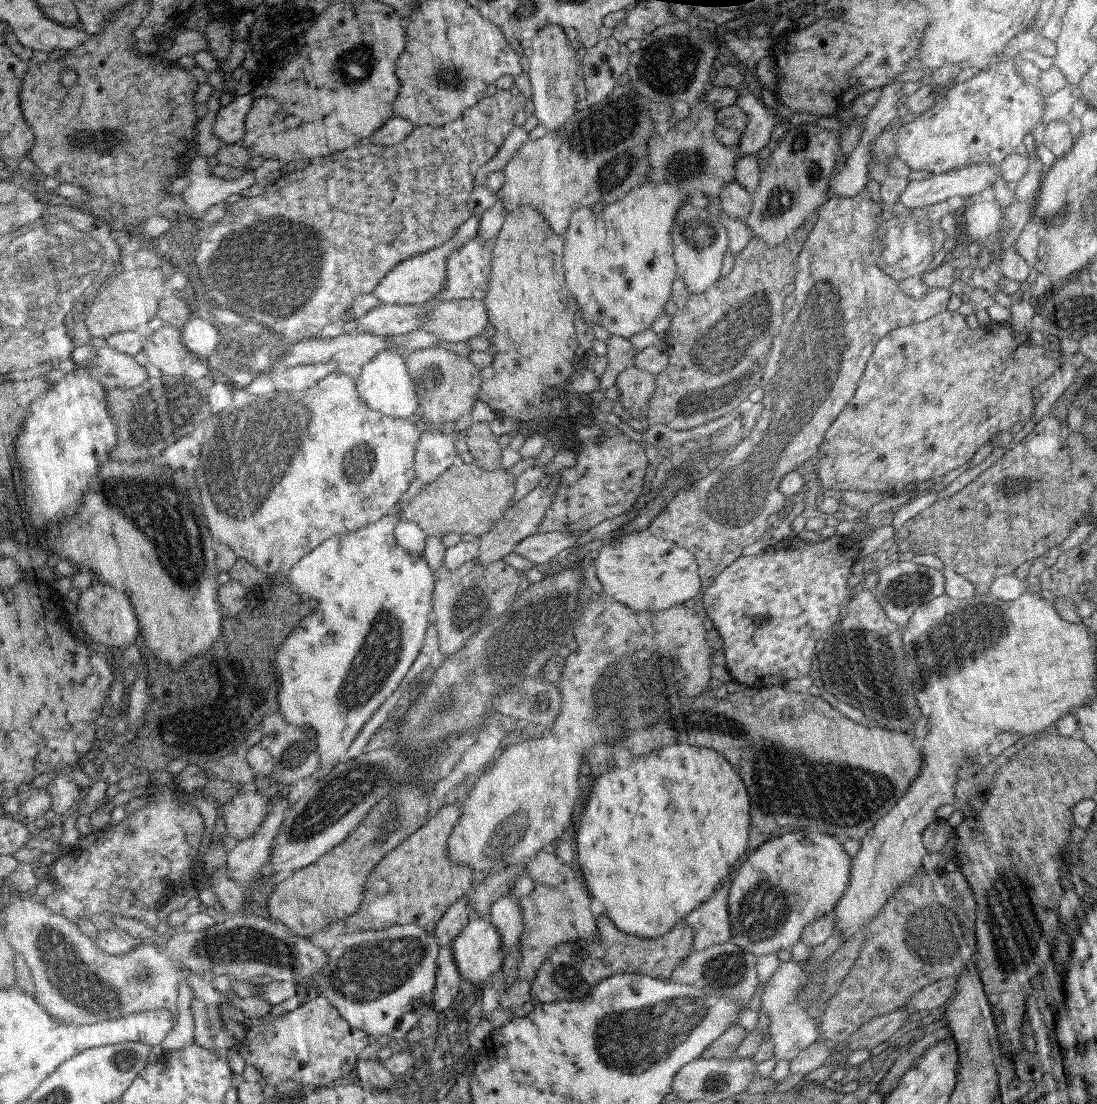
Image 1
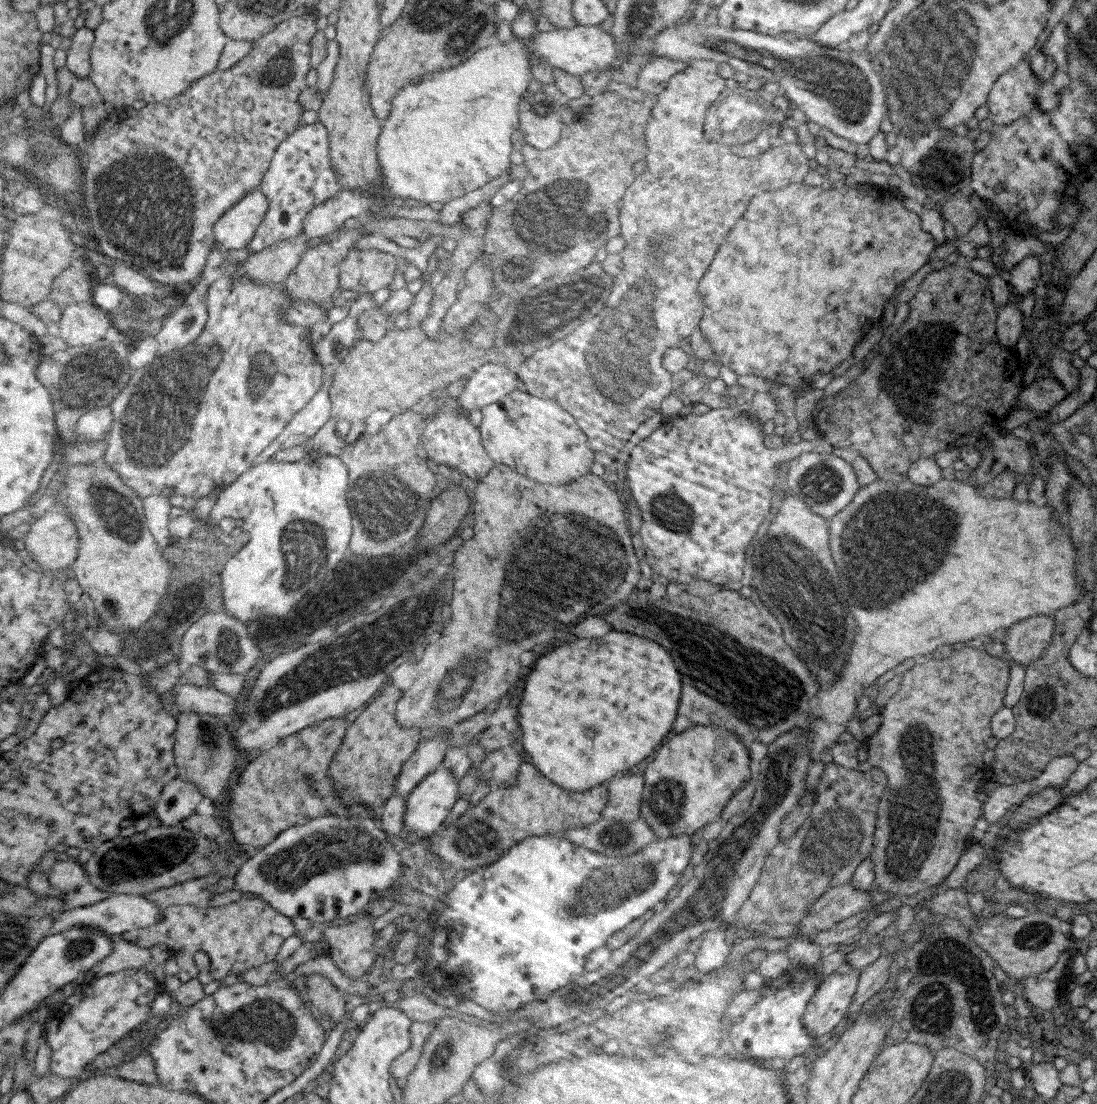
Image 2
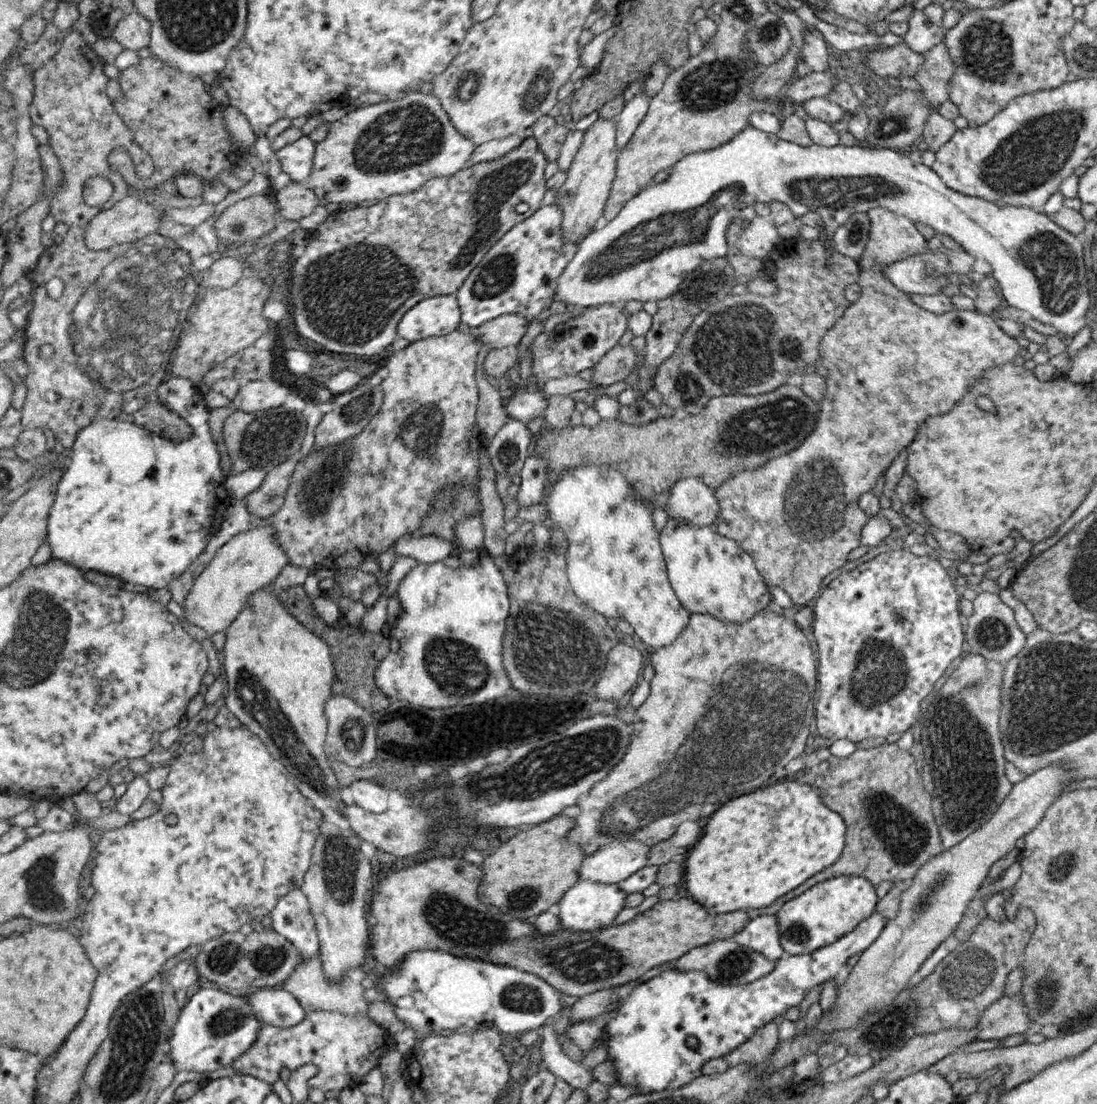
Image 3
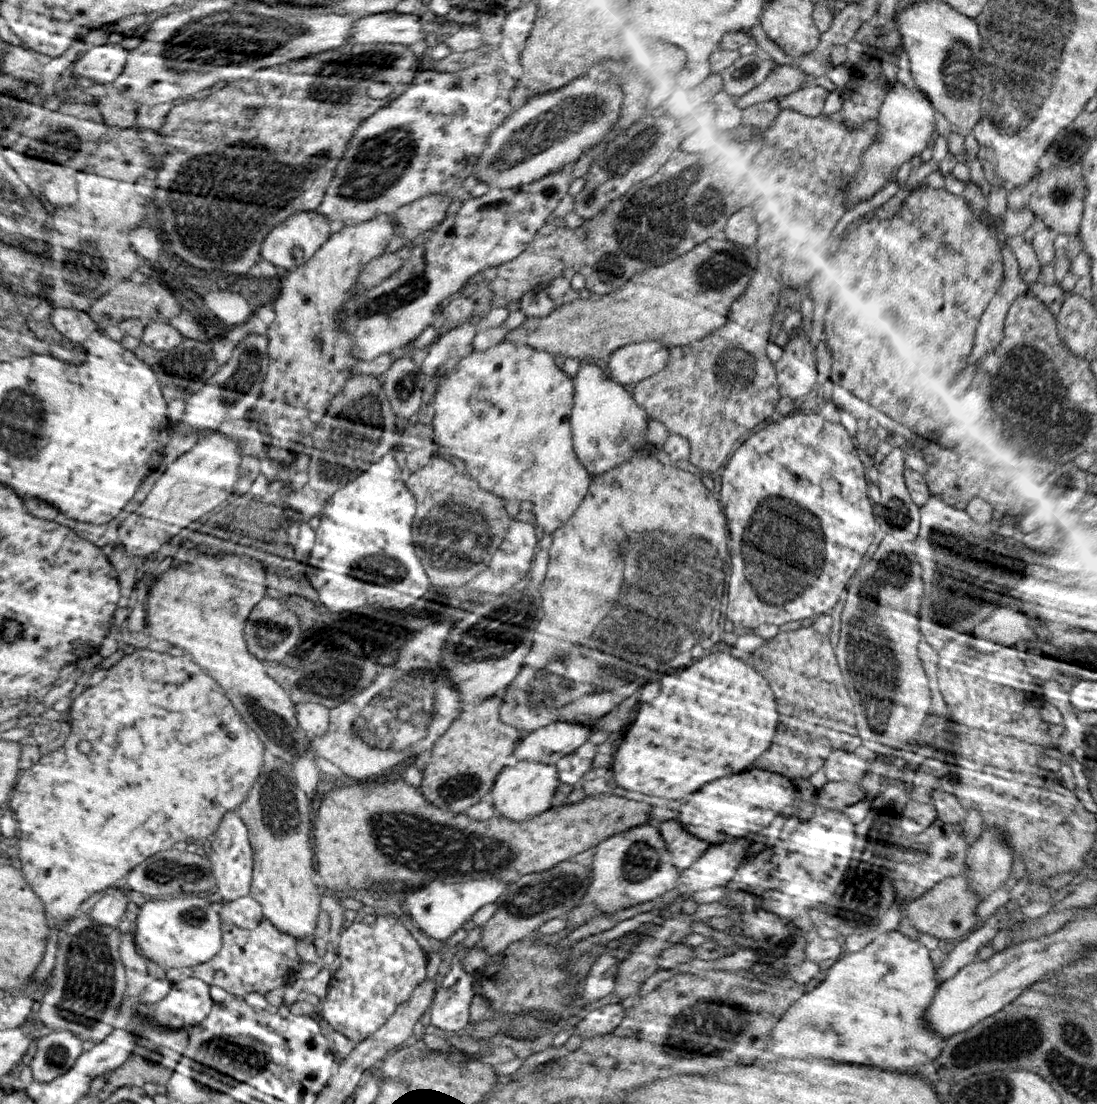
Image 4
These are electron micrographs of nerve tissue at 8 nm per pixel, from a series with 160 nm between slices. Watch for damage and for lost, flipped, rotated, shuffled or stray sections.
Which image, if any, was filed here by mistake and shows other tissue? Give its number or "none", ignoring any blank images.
none

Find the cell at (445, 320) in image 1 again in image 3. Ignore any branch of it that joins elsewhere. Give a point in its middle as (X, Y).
(642, 253)

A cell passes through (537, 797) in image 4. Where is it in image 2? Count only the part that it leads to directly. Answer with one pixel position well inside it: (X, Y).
(427, 809)

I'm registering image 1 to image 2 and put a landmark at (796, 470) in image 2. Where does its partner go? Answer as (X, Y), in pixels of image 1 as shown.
(896, 577)

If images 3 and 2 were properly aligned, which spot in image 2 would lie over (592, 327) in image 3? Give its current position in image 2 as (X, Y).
(392, 227)

